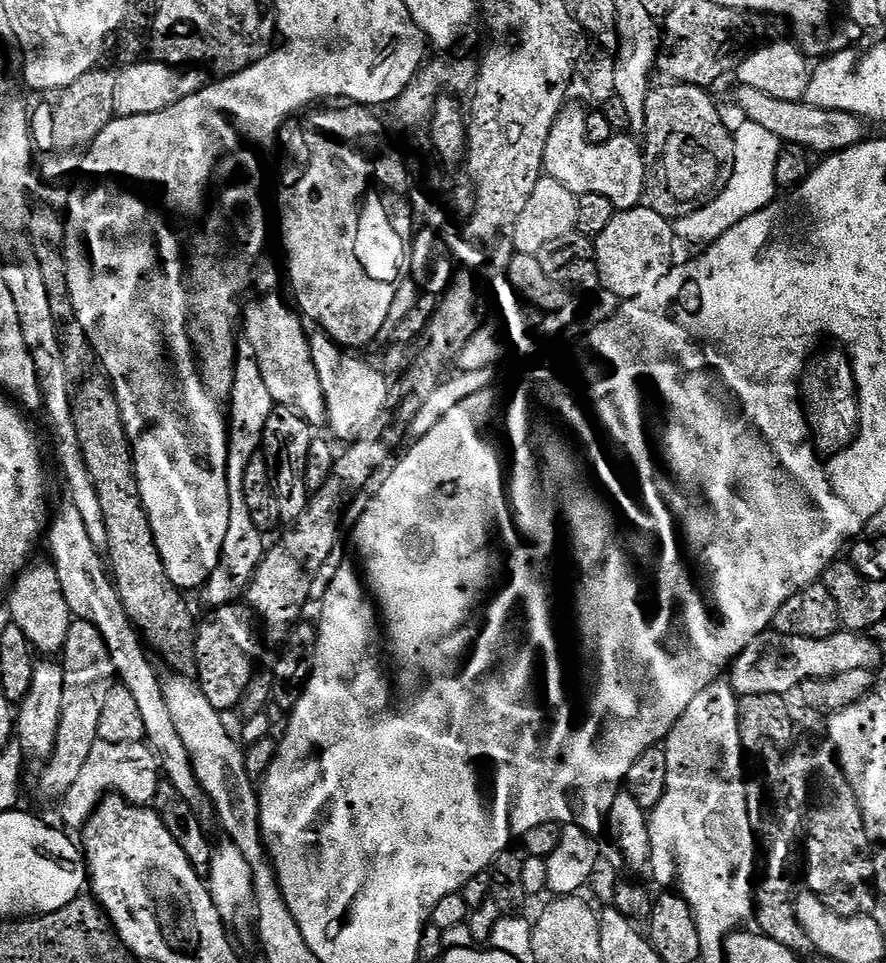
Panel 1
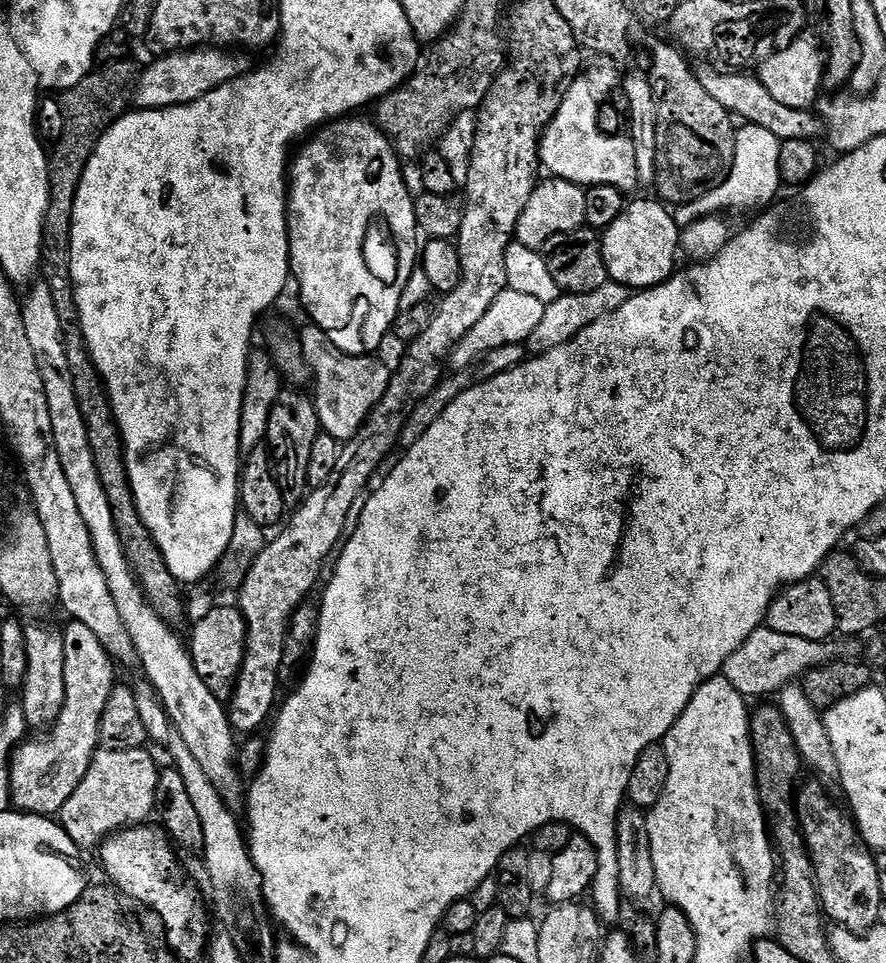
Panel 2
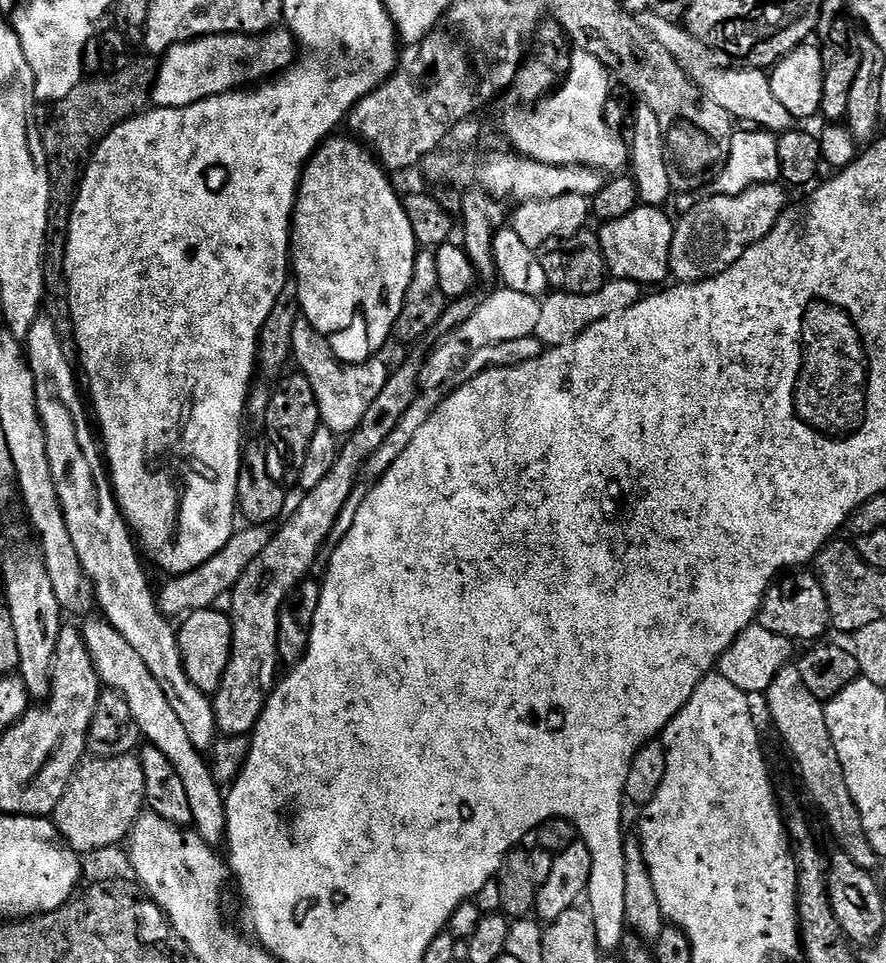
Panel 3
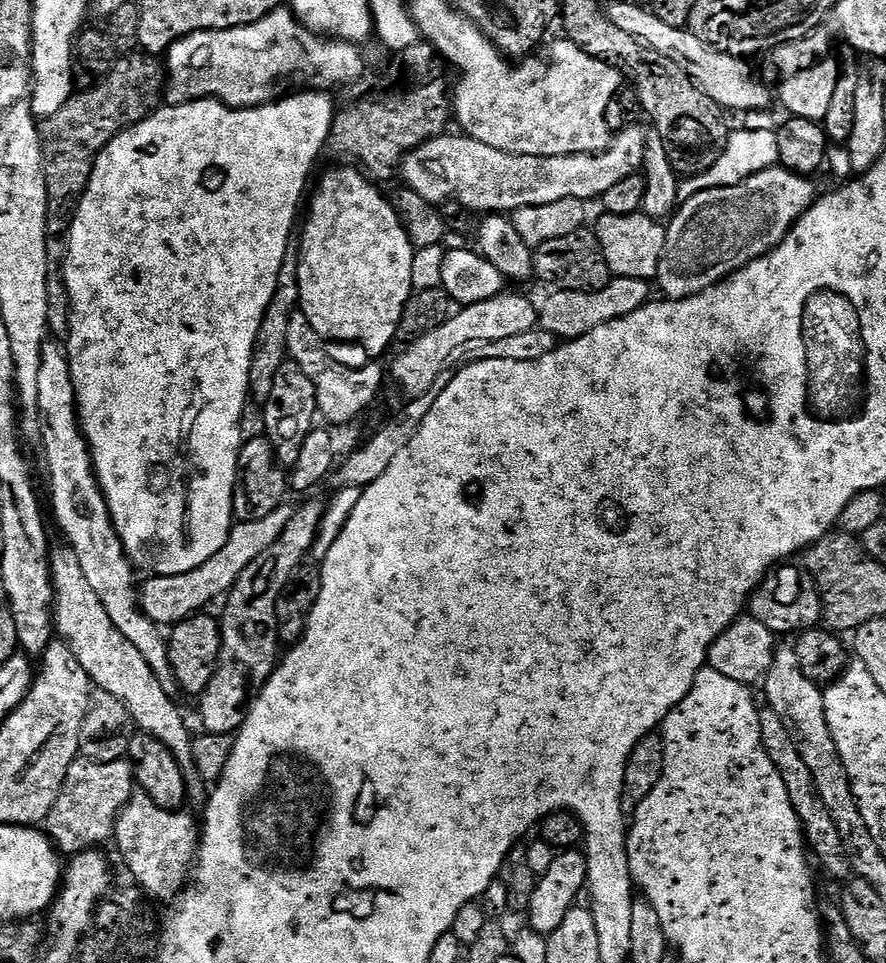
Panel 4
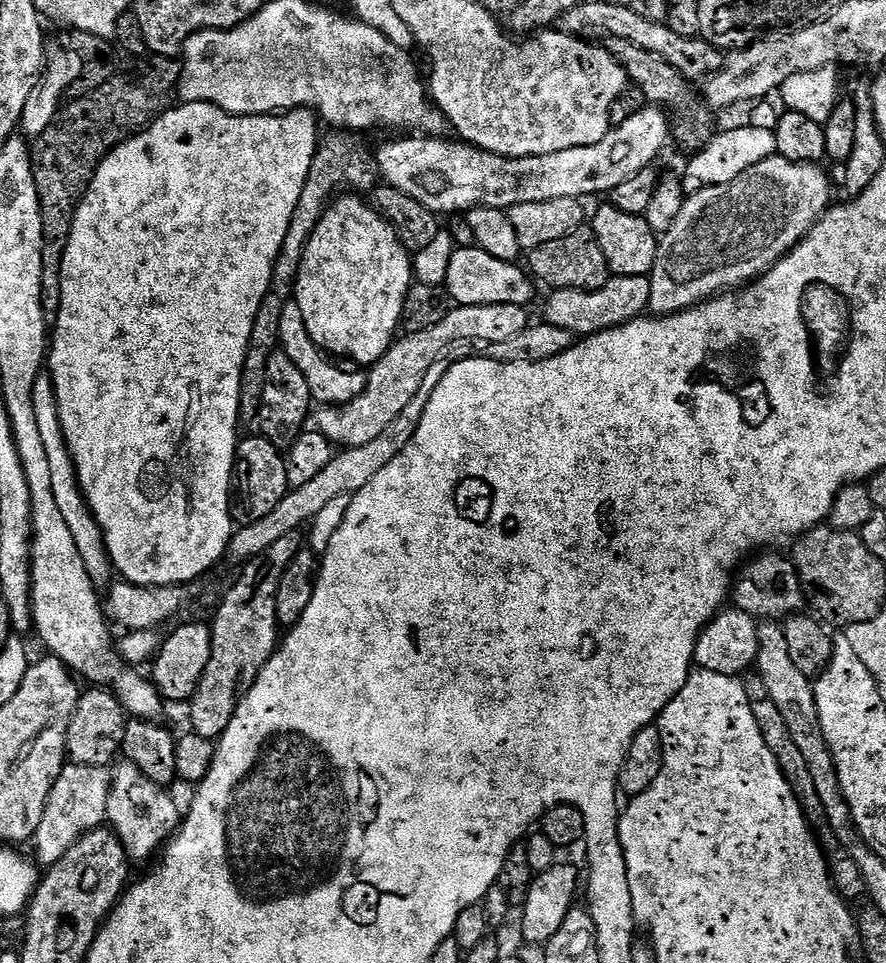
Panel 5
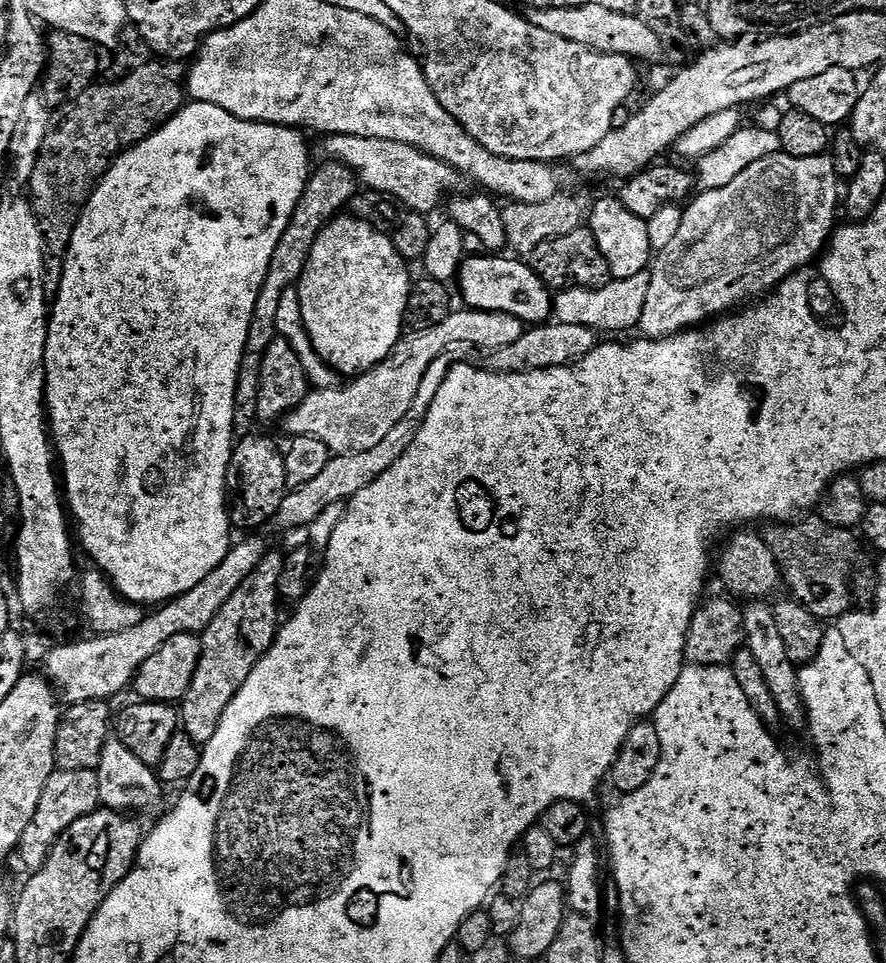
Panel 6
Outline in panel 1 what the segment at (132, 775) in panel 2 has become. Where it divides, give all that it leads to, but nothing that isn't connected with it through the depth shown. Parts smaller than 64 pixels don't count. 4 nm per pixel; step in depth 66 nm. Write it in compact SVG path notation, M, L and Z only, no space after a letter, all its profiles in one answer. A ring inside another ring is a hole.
M98 738L90 750L90 758L86 758L86 766L82 766L82 771L78 773L74 786L70 786L68 793L62 797L60 816L69 824L69 829L80 830L92 817L92 811L100 805L105 794L115 794L124 797L131 804L148 806L155 801L161 783L160 761L147 743L106 742Z

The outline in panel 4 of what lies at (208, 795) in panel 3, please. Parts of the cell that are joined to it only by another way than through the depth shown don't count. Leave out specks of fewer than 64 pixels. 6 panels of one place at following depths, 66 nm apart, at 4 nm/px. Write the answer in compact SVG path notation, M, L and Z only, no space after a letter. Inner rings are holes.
M67 546L53 551L50 556L52 568L52 591L54 593L54 632L59 639L70 646L74 658L82 662L82 670L92 680L99 691L114 694L126 710L130 710L130 718L139 731L150 734L174 754L178 766L182 770L184 780L188 784L188 794L191 803L203 805L206 800L206 781L200 775L196 760L192 757L193 733L188 733L184 725L184 716L173 697L158 682L154 670L150 670L150 662L138 654L138 646L126 638L114 626L110 614L106 614L106 606L98 602L98 594L90 582L86 582L86 574L82 574L82 565L78 562L78 554Z

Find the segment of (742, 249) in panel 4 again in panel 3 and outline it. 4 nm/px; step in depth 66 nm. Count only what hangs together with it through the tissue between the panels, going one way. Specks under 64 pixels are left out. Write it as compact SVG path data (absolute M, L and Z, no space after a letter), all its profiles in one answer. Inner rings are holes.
M780 182L756 184L745 192L734 194L733 196L705 195L705 200L700 200L691 205L688 211L683 213L675 221L672 230L672 245L670 246L670 258L668 259L668 270L673 281L682 284L696 284L700 280L709 280L712 276L717 276L738 262L742 254L750 246L754 246L778 222L778 218L784 213L785 208L789 207L790 199L786 193L785 185Z

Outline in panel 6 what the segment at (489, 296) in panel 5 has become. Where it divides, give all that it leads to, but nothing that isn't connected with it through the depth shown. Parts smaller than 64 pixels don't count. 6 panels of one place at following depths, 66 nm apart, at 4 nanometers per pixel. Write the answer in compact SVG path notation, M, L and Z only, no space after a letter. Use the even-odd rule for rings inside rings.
M483 254L478 256L469 255L465 259L464 265L460 267L460 275L458 277L458 285L460 284L460 292L458 288L458 296L465 300L469 309L478 312L505 312L511 316L517 316L525 326L535 326L551 321L554 316L554 296L548 285L542 282L542 278L538 278L538 274L532 268L531 263L522 261L520 258L512 258L516 260L507 260L504 254Z

